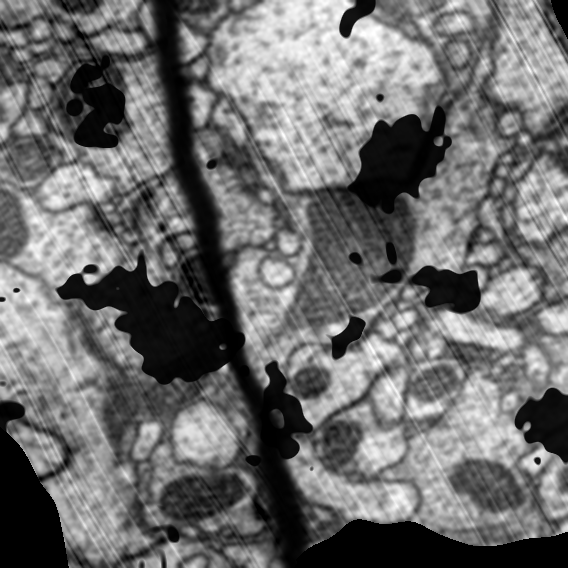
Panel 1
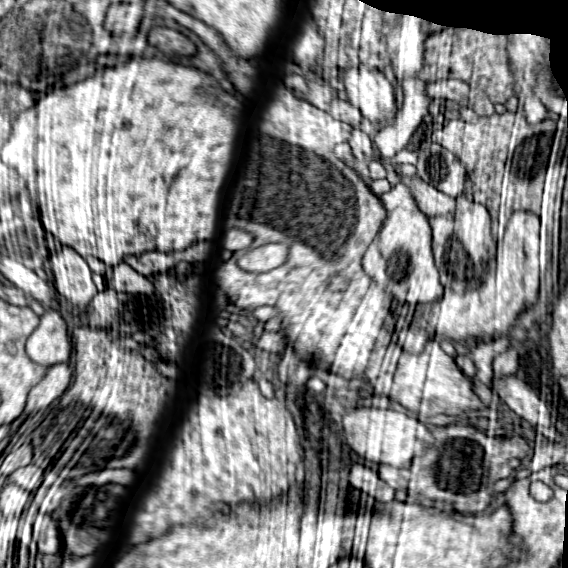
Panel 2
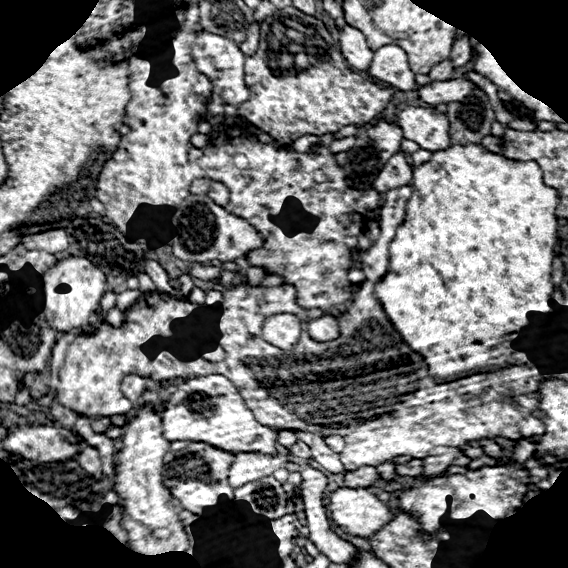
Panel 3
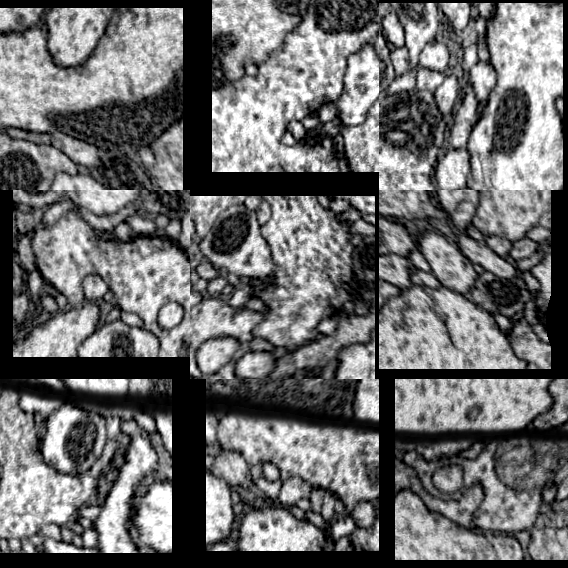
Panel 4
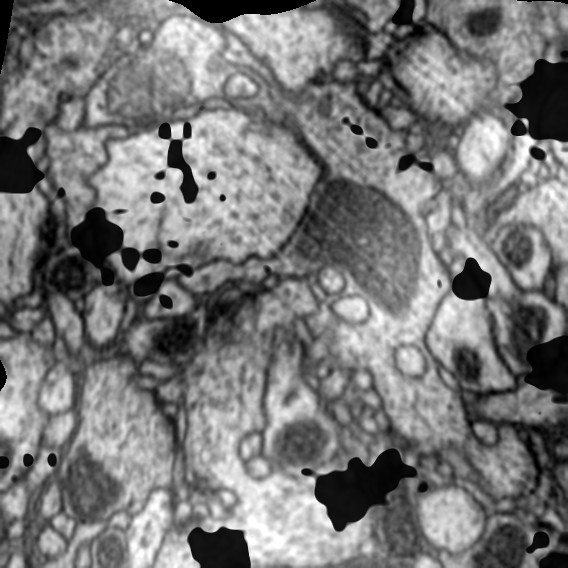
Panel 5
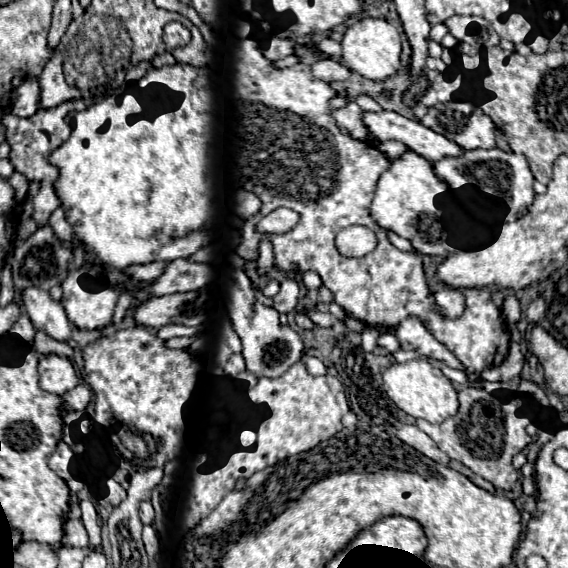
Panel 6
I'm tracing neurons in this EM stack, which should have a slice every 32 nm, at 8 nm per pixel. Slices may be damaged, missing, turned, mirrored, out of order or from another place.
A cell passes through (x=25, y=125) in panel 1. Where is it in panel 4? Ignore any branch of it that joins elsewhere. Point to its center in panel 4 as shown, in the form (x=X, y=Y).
(x=400, y=59)

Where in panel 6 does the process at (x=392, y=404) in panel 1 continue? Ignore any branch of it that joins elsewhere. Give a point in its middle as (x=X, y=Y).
(x=389, y=126)

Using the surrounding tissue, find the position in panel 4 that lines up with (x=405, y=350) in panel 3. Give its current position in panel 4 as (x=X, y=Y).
(x=346, y=400)

